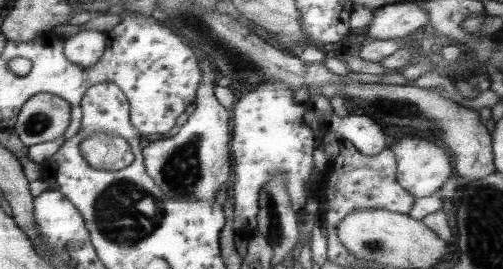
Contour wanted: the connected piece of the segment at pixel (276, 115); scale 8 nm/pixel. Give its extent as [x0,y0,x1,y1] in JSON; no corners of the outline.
[230,81,329,236]

